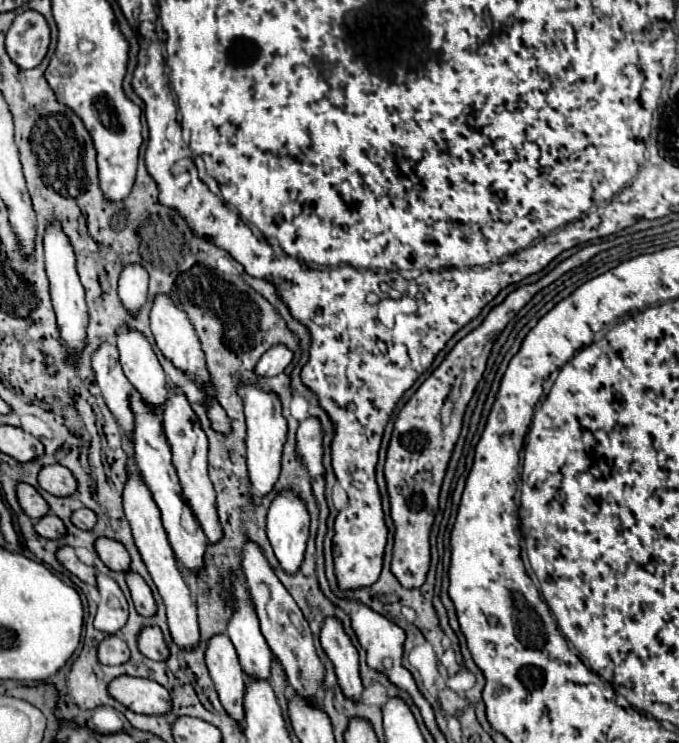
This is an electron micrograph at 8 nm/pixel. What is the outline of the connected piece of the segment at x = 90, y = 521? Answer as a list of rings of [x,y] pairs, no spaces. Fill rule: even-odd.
[[[81,507],[81,509],[77,509],[77,511],[71,513],[71,521],[73,521],[73,525],[79,527],[79,529],[93,529],[97,517],[95,517],[95,513],[93,513],[91,509]]]

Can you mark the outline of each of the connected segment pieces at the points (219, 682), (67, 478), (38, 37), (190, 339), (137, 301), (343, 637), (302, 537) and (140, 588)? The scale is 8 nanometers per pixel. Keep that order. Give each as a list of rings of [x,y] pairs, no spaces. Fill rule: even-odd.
[[[215,635],[211,637],[205,661],[211,673],[211,679],[215,683],[215,689],[219,693],[219,701],[229,713],[231,719],[235,719],[239,725],[243,725],[245,709],[243,709],[243,695],[245,695],[245,675],[241,673],[241,665],[237,661],[237,653],[233,649],[233,643],[227,635]]]
[[[45,465],[39,471],[37,481],[39,481],[41,489],[45,489],[57,497],[67,497],[77,491],[77,481],[73,481],[73,475],[63,465]]]
[[[23,11],[15,17],[7,41],[7,53],[21,69],[37,67],[49,47],[49,25],[37,11]]]
[[[155,297],[153,301],[153,309],[151,309],[151,331],[155,337],[157,347],[161,349],[161,353],[185,375],[189,375],[203,391],[205,401],[207,401],[207,415],[211,421],[211,429],[217,433],[229,433],[231,431],[231,419],[227,417],[225,409],[219,405],[217,401],[217,391],[211,385],[211,377],[209,371],[205,367],[205,353],[201,351],[201,343],[197,339],[197,333],[191,325],[191,321],[185,317],[185,313],[181,313],[181,309],[177,309],[173,305],[173,301],[169,301],[169,297]]]
[[[127,265],[119,279],[119,299],[121,305],[137,315],[147,301],[147,273],[141,265]]]
[[[327,617],[321,629],[321,647],[335,665],[337,683],[343,695],[351,701],[361,701],[363,683],[359,677],[359,655],[343,625],[335,617]]]
[[[283,491],[273,499],[267,513],[267,537],[283,571],[297,573],[309,537],[309,513],[293,491]]]
[[[127,571],[125,579],[127,579],[127,587],[131,591],[131,599],[135,603],[137,613],[143,617],[151,617],[157,611],[157,607],[155,607],[155,599],[149,585],[143,581],[139,573],[133,573],[133,571]]]

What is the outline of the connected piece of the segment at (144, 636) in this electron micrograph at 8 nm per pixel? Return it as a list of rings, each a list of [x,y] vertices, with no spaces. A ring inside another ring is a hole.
[[[143,627],[137,635],[137,645],[139,651],[153,661],[165,661],[165,657],[169,657],[169,649],[159,627]]]

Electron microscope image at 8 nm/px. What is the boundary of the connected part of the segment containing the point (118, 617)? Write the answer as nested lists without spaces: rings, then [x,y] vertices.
[[[97,573],[97,591],[101,595],[101,601],[97,605],[97,615],[95,615],[93,625],[95,625],[95,629],[99,629],[103,633],[113,635],[127,621],[125,595],[121,593],[119,585],[103,573]]]

